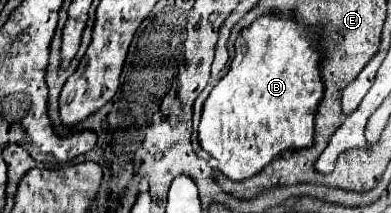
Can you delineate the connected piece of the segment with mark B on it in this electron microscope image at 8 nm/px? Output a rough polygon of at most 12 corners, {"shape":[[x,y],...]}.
{"shape":[[258,18],[202,108],[230,180],[312,146],[312,28]]}

